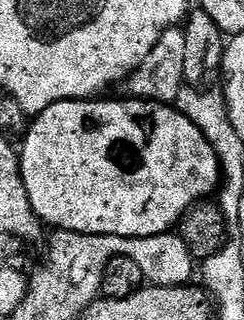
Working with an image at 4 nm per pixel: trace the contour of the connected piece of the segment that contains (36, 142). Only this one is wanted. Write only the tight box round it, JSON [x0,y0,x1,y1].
[20,97,223,239]

